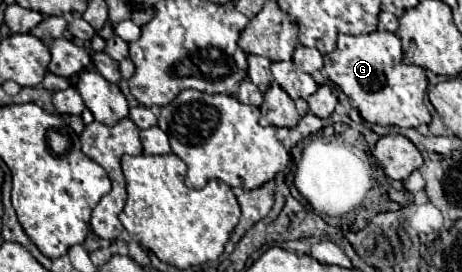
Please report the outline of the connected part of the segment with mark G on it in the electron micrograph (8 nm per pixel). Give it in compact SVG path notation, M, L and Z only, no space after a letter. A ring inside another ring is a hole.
M367 33L367 35L339 35L337 49L329 55L325 55L323 73L327 79L331 79L341 91L347 95L351 107L355 107L361 117L369 123L377 125L397 125L397 127L419 127L421 123L431 121L431 113L425 105L428 80L425 77L425 69L417 65L403 63L403 51L401 41L395 33Z

